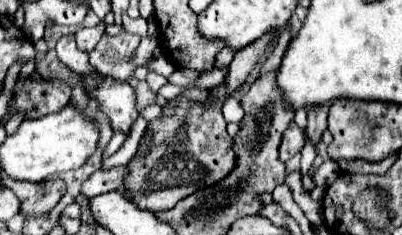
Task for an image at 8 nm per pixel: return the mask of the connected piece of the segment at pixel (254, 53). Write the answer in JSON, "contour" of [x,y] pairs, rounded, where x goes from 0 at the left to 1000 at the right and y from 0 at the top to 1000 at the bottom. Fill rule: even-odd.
{"contour":[[[669,132],[634,166],[619,200],[590,217],[570,268],[560,345],[520,379],[520,421],[510,438],[480,438],[460,413],[435,413],[405,455],[405,489],[396,506],[371,515],[361,574],[376,574],[376,634],[361,660],[331,660],[331,677],[316,694],[316,753],[306,796],[321,855],[376,906],[415,898],[475,821],[545,779],[585,719],[590,660],[580,643],[580,591],[565,566],[550,455],[585,387],[604,370],[619,311],[684,157],[689,132]]]}

